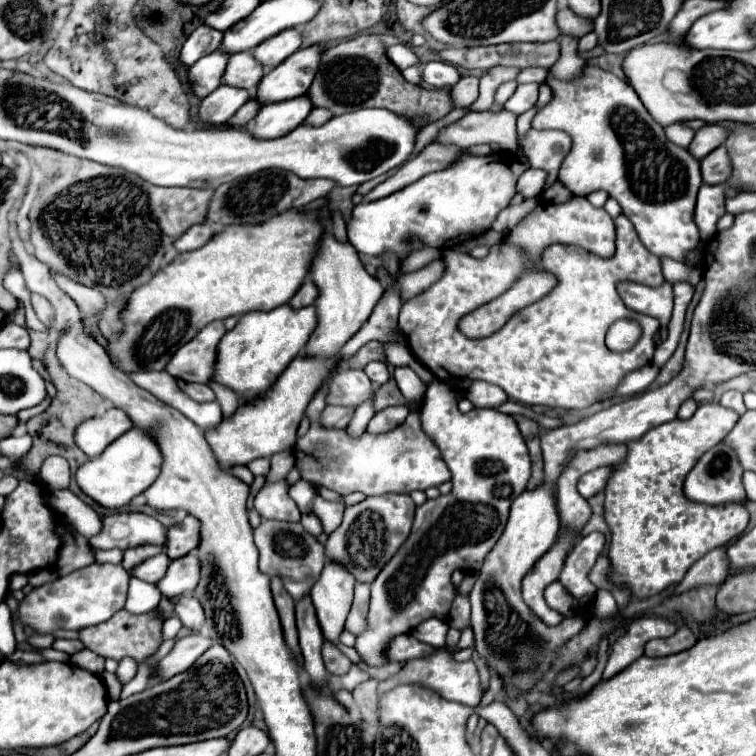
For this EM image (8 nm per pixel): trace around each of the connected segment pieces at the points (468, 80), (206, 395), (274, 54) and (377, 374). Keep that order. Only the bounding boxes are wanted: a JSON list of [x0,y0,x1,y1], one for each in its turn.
[[452,76,478,108],[178,380,216,402],[252,28,300,70],[364,362,390,386]]

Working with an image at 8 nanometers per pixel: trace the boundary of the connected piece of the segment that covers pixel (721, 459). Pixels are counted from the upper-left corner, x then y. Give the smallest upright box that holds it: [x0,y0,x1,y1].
[684,444,746,506]

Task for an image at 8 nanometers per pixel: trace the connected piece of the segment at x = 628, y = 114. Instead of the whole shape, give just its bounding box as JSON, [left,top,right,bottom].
[532,66,702,264]

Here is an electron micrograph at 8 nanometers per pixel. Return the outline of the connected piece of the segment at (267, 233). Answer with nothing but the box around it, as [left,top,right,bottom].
[108,210,322,374]

